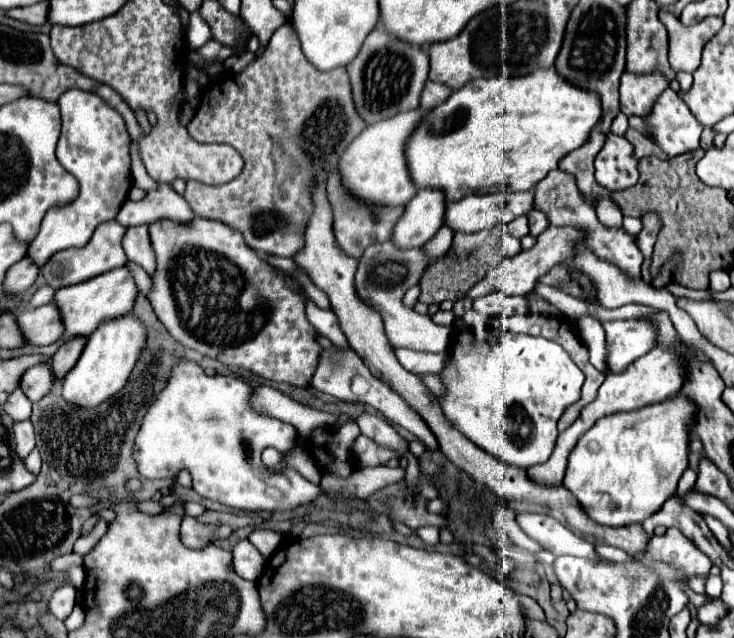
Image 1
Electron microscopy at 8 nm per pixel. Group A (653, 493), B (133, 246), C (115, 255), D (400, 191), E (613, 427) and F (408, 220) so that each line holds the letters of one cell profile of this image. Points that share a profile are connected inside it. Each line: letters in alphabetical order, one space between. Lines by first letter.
A E
B
C
D
F

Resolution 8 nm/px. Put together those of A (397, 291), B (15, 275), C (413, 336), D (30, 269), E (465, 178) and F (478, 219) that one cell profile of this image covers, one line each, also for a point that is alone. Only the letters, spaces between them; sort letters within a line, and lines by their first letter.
A C
B D
E
F

